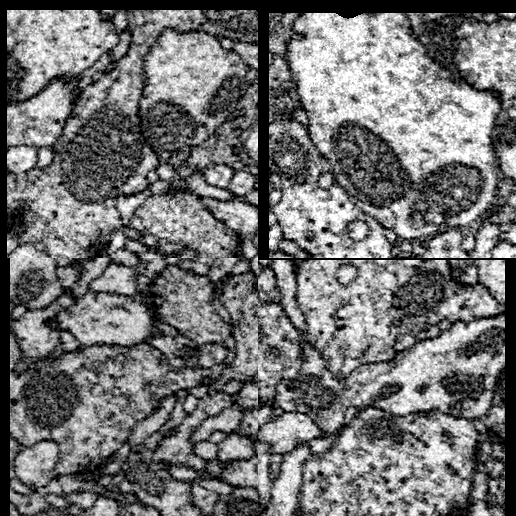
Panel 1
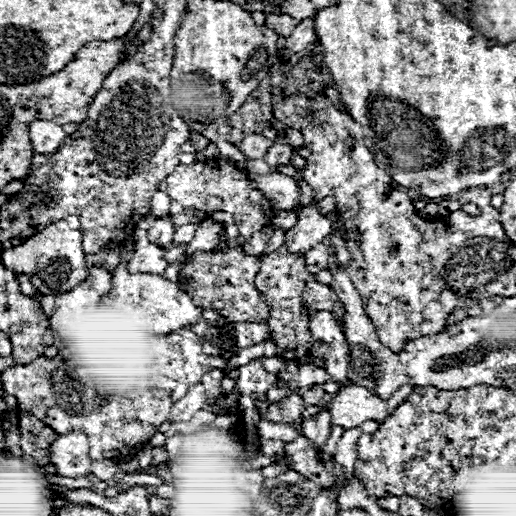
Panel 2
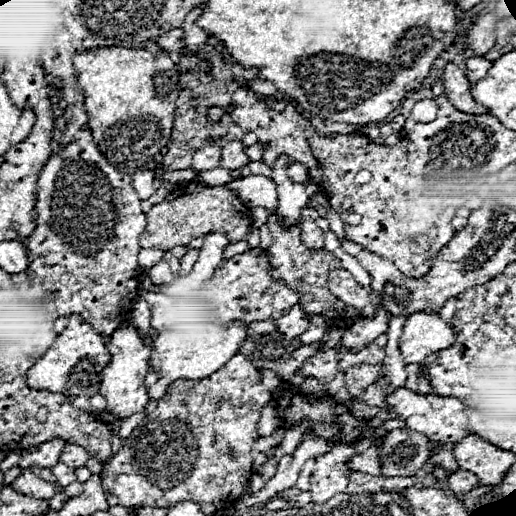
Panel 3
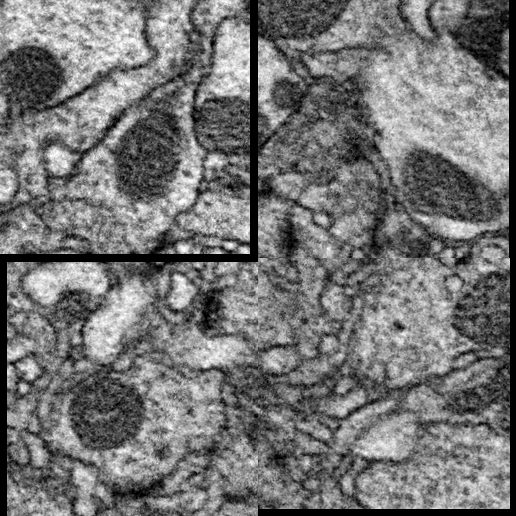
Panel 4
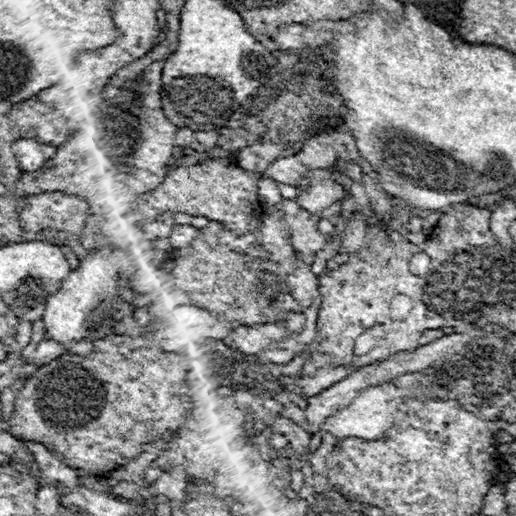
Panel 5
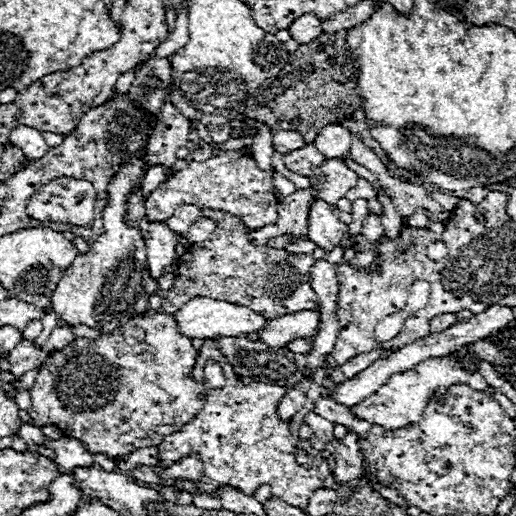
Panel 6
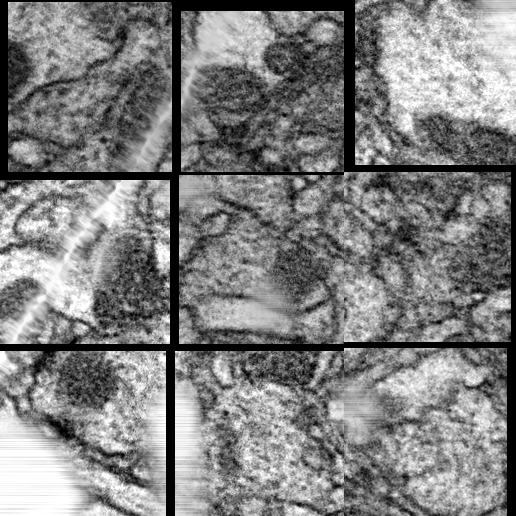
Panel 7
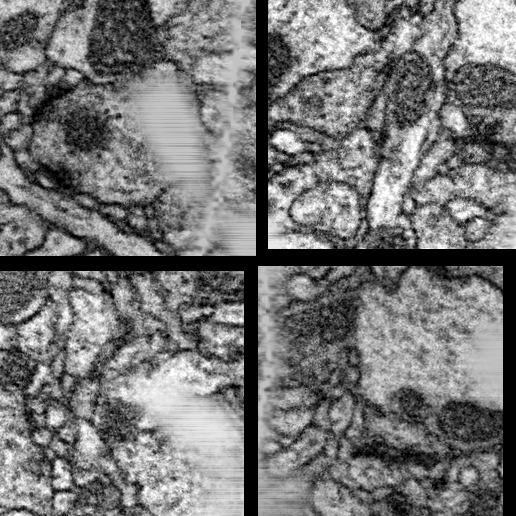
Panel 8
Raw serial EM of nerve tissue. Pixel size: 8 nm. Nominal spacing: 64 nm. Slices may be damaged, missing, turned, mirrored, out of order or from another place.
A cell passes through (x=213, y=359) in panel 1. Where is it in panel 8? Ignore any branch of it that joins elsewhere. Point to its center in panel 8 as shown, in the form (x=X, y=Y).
(x=37, y=339)

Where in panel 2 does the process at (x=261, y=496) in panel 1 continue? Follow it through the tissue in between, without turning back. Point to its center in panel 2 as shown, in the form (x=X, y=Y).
(x=316, y=428)

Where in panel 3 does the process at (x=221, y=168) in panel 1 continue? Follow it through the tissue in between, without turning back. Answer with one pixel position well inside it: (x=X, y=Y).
(x=206, y=159)

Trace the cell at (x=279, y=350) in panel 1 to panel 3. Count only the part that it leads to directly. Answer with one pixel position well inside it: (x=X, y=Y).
(x=307, y=271)

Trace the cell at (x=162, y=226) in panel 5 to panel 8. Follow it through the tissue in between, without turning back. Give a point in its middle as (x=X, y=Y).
(x=463, y=212)

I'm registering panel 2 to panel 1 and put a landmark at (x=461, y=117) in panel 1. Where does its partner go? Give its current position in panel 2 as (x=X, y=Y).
(x=485, y=77)

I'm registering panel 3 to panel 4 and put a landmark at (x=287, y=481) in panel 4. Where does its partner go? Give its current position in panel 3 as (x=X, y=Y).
(x=371, y=416)

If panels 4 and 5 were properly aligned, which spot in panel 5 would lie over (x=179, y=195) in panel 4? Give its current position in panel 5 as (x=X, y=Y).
(x=147, y=173)

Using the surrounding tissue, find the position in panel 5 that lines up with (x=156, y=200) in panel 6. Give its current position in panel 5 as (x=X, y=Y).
(x=140, y=205)

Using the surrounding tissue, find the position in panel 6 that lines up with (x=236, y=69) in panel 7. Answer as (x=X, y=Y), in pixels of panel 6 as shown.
(x=223, y=66)

